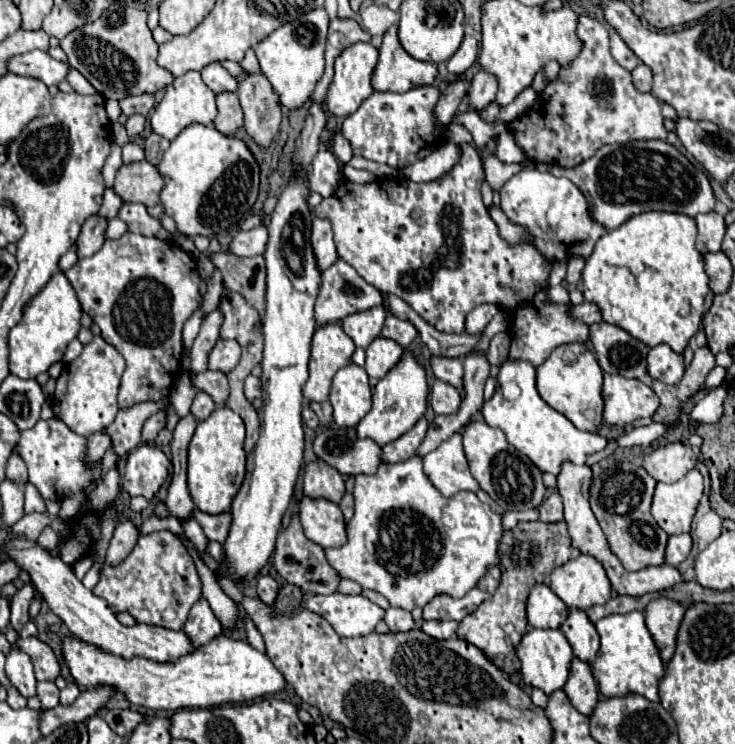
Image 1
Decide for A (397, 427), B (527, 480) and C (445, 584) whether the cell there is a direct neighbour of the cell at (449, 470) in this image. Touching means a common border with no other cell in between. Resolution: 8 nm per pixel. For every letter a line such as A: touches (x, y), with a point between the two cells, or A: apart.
A: apart
B: touches (467, 462)
C: touches (437, 488)

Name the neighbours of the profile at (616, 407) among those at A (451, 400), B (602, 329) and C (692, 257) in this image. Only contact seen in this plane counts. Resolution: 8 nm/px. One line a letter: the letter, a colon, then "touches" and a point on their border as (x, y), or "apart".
A: apart
B: touches (625, 376)
C: apart

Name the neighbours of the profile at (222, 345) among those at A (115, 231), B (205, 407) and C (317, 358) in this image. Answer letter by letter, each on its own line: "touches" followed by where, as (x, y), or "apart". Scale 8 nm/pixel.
A: apart
B: apart
C: apart

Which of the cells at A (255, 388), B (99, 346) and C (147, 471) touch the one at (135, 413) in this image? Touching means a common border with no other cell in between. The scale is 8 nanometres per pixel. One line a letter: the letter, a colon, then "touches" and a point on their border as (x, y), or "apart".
A: apart
B: touches (113, 420)
C: touches (131, 450)

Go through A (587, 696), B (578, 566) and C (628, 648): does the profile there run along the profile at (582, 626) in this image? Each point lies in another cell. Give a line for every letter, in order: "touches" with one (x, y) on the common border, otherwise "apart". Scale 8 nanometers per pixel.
A: touches (582, 659)
B: touches (578, 608)
C: touches (599, 642)

